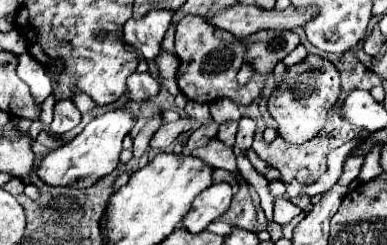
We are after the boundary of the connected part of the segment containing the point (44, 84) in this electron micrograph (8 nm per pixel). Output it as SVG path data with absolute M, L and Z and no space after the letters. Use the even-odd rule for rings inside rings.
M20 54L18 56L18 76L22 80L26 80L26 84L30 86L34 98L38 102L44 102L48 98L48 94L52 92L52 82L46 76L46 72L42 70L42 66L38 66L38 62L34 62L34 58L30 58L30 54Z

